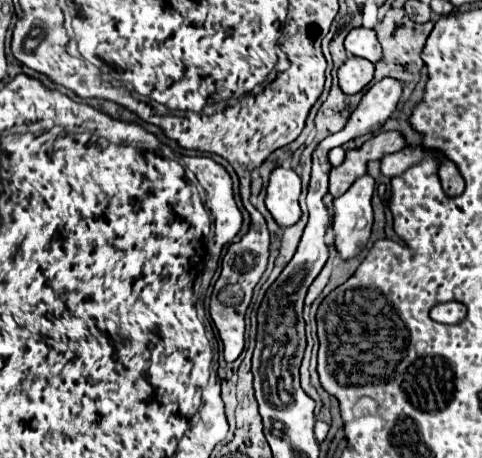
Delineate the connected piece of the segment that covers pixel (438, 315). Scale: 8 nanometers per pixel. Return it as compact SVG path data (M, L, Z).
M450 301L450 303L438 303L432 311L430 317L438 323L460 323L466 319L466 305L462 305L460 301Z

